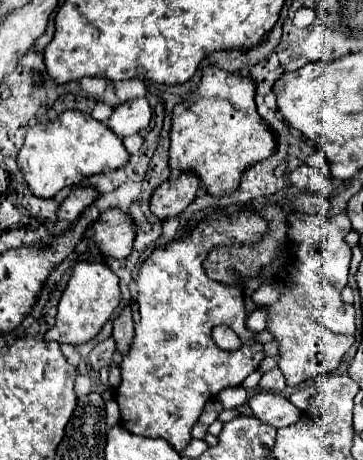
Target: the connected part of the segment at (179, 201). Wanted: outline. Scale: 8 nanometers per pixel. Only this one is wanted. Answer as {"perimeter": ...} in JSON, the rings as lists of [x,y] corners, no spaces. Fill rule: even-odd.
{"perimeter":[[[178,172],[176,178],[166,180],[154,192],[150,210],[162,220],[170,216],[180,216],[180,212],[196,198],[198,188],[200,188],[200,180],[194,178],[192,172]]]}

